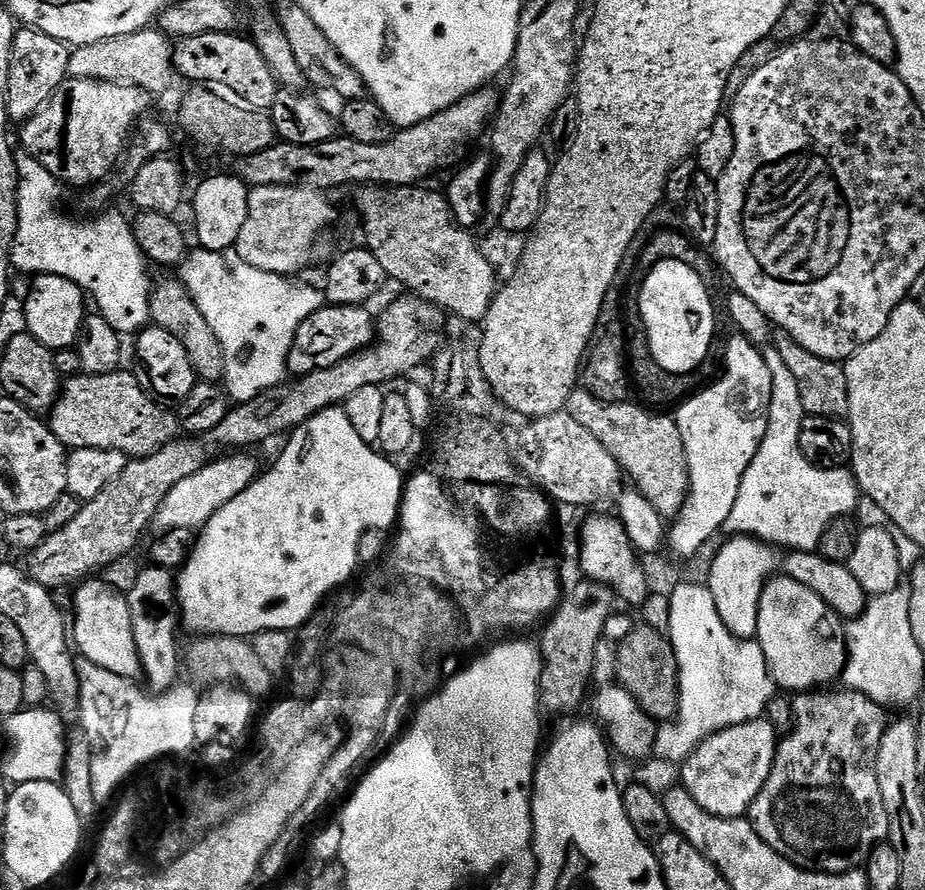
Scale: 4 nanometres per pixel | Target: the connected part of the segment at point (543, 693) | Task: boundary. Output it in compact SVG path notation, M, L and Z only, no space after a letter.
M581 579L581 584L572 588L572 593L561 599L555 612L547 621L548 629L538 640L542 657L540 669L540 702L545 713L553 712L564 716L572 712L589 695L588 683L596 668L596 651L604 640L604 627L614 614L618 596L607 583L598 580Z

